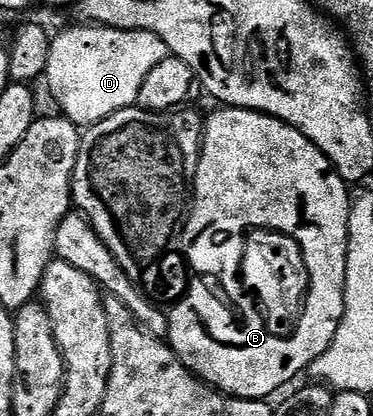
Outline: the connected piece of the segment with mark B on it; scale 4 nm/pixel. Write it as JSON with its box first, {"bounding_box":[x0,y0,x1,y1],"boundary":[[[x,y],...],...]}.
{"bounding_box":[167,106,351,400],"boundary":[[[222,106],[203,123],[201,159],[197,174],[191,180],[191,210],[183,223],[183,255],[191,272],[191,282],[174,311],[168,312],[167,342],[181,358],[181,364],[192,371],[202,383],[235,399],[268,400],[268,395],[285,387],[297,374],[304,372],[331,345],[345,312],[345,274],[349,244],[349,205],[351,191],[324,153],[303,133],[261,111],[244,111],[241,107]]]}

